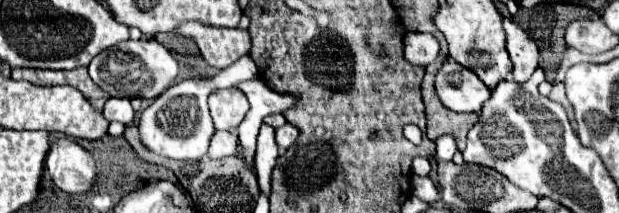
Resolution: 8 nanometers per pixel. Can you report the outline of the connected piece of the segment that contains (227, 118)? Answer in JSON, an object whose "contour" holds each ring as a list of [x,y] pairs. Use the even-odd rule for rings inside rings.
{"contour":[[[225,88],[215,92],[215,100],[209,100],[209,108],[217,130],[235,130],[247,114],[249,102],[239,88]]]}

